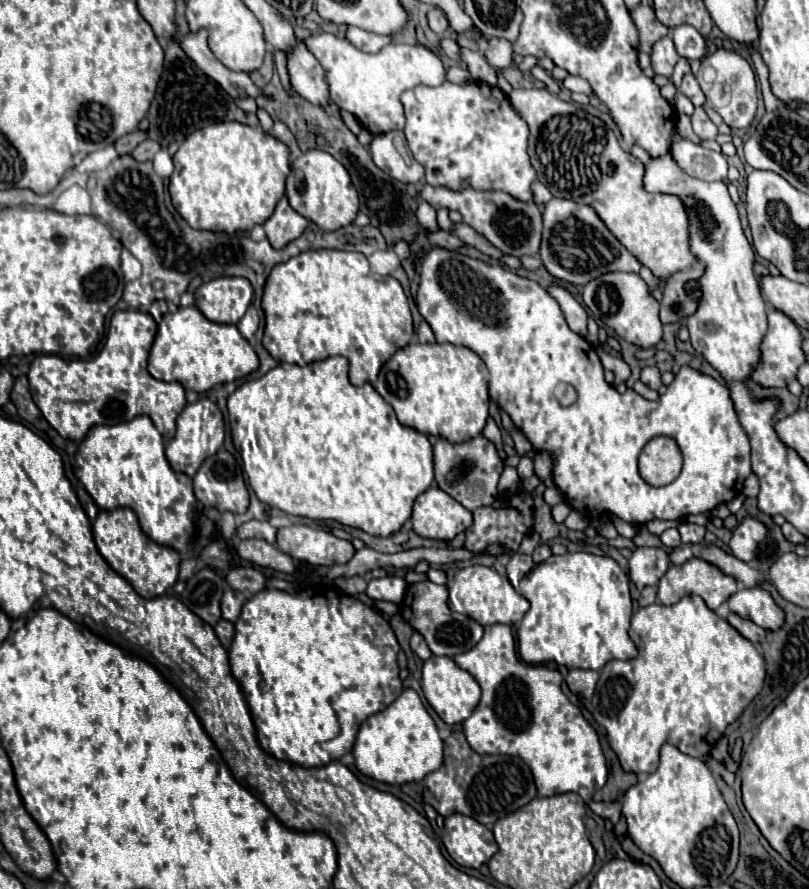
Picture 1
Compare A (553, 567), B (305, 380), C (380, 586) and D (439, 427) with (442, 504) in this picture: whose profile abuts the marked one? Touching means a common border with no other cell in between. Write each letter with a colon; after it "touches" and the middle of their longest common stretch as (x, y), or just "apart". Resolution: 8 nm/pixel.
A: apart
B: touches (416, 497)
C: apart
D: apart

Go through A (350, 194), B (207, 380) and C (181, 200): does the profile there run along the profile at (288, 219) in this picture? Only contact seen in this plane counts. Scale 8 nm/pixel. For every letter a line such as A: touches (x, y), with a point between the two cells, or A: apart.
A: touches (295, 210)
B: apart
C: touches (273, 210)

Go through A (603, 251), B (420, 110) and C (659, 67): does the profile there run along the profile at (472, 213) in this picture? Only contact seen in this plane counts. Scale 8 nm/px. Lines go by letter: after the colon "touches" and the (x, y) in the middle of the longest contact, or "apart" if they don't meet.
A: touches (542, 230)
B: touches (479, 189)
C: apart

